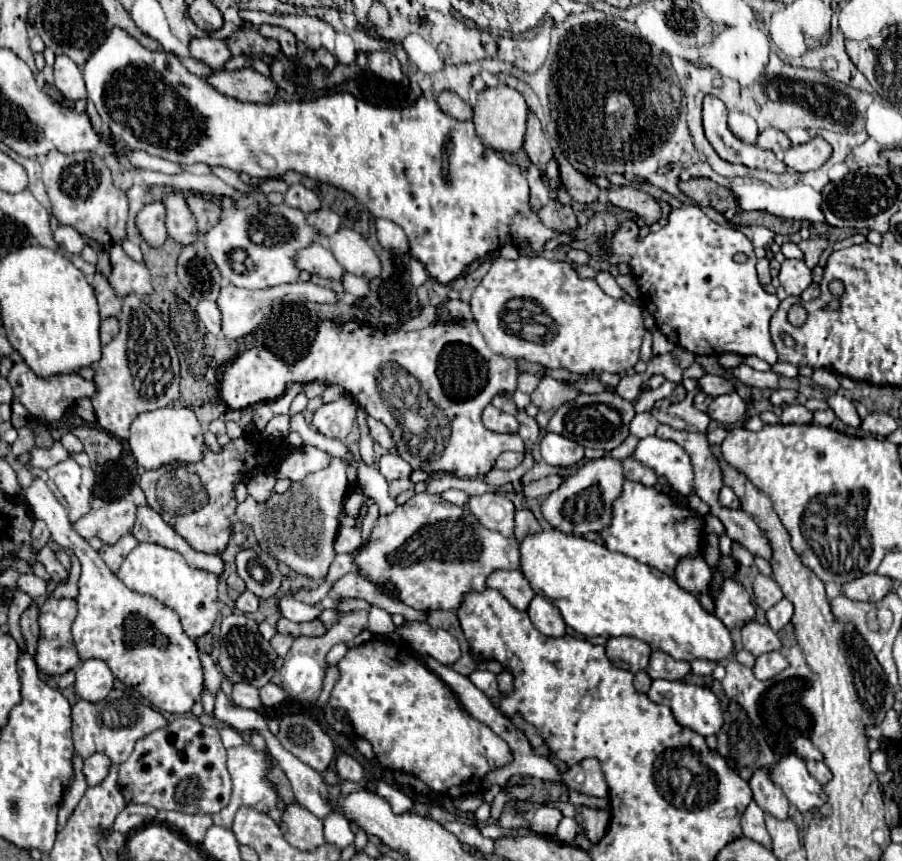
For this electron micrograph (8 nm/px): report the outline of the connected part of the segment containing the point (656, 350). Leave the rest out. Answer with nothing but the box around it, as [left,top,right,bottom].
[652,332,674,356]

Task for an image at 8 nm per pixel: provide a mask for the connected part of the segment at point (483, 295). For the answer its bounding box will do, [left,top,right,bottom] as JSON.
[470,256,646,374]

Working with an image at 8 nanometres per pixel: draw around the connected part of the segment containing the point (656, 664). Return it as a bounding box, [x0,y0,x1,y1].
[646,652,690,680]

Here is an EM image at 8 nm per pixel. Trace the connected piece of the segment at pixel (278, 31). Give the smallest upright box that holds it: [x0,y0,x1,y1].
[260,24,296,58]

